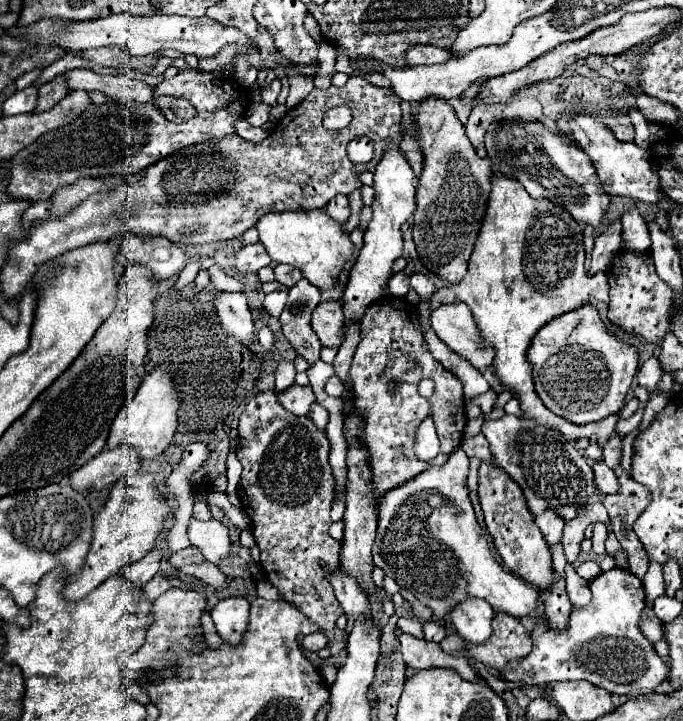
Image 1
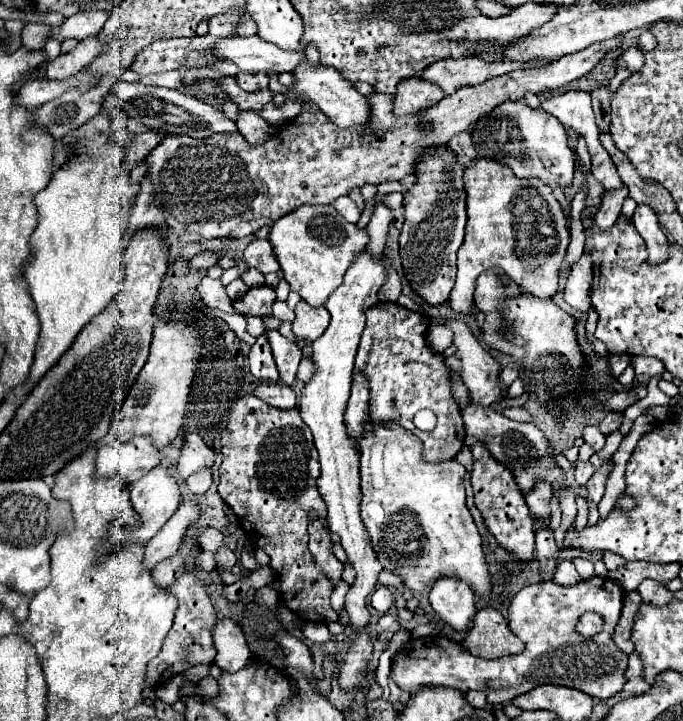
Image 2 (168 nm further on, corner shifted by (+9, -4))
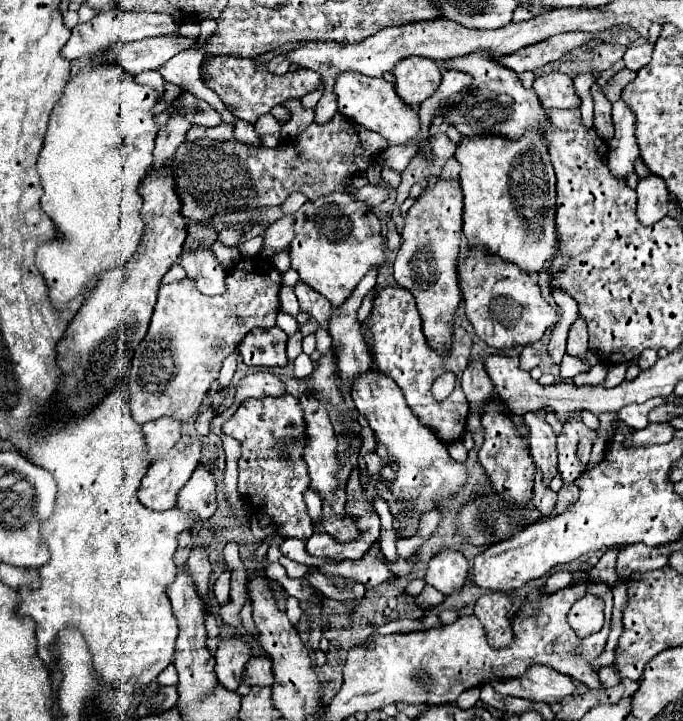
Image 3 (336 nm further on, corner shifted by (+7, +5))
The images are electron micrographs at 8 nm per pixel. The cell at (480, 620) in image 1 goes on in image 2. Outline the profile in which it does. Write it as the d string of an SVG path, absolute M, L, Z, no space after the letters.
M451 577L439 579L431 587L429 601L439 619L443 619L455 631L469 629L469 621L475 615L475 597L469 585Z

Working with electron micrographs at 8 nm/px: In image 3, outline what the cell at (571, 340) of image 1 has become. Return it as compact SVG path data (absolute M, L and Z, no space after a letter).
M461 246L457 276L463 290L465 314L477 336L493 348L513 348L537 342L557 322L557 312L543 300L537 282L519 266L489 254L483 246Z

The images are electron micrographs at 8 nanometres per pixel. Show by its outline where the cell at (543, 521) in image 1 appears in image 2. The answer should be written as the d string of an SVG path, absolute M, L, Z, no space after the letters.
M539 481L535 485L535 489L525 497L527 507L535 519L535 527L549 525L549 521L551 521L551 497L553 497L551 485L543 483L543 481Z

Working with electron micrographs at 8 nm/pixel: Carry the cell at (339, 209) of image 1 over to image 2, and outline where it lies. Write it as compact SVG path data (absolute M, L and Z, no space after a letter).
M339 197L339 199L333 203L333 207L335 207L347 221L351 221L351 223L357 223L357 221L359 221L359 209L357 209L357 205L355 205L349 197Z

